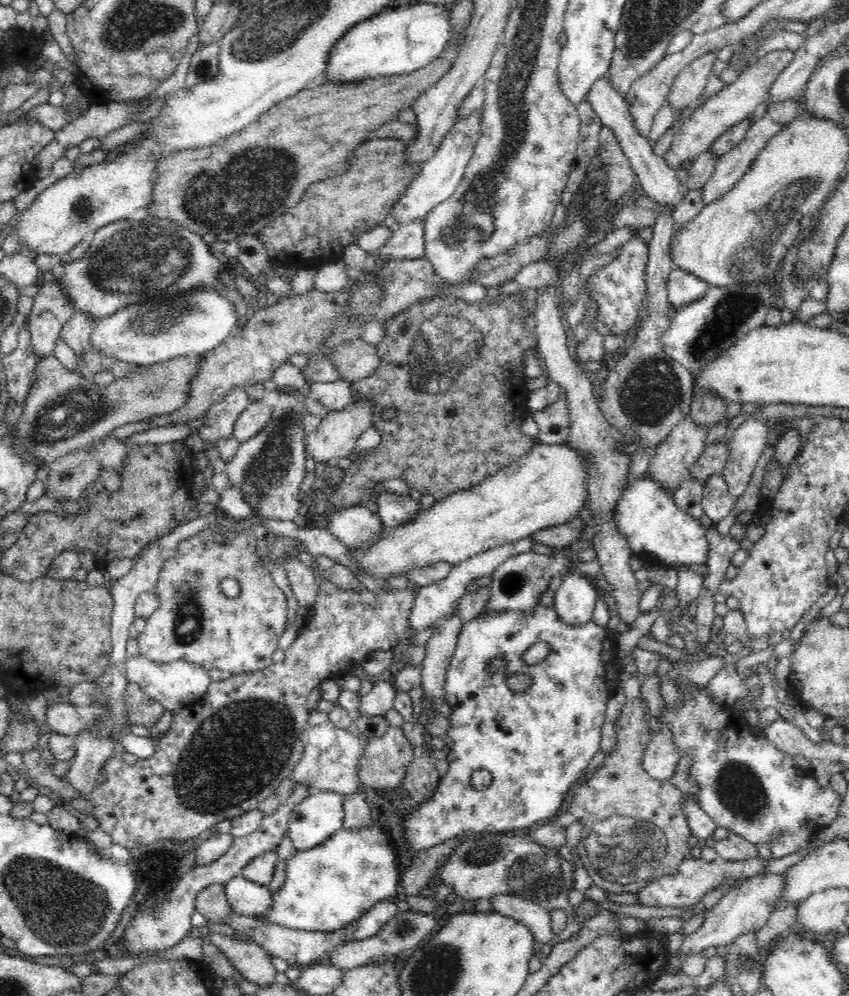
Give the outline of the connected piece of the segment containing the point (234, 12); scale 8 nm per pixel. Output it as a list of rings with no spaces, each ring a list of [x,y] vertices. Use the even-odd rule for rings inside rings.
[[[227,2],[214,4],[204,17],[202,26],[198,26],[198,47],[210,42],[220,41],[221,38],[240,21],[242,13],[248,14],[246,8],[231,6]]]

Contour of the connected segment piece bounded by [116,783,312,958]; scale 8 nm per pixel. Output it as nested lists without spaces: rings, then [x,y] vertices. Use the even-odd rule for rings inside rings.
[[[296,783],[296,790],[292,792],[292,796],[274,814],[263,816],[260,828],[256,832],[247,834],[242,838],[234,837],[233,843],[226,854],[218,858],[213,864],[195,866],[174,886],[174,890],[160,904],[160,908],[146,908],[142,912],[138,912],[130,921],[130,926],[126,928],[126,932],[124,932],[124,946],[116,954],[117,958],[135,957],[147,955],[154,951],[163,951],[182,940],[191,929],[190,917],[194,914],[198,893],[204,890],[206,886],[225,884],[233,876],[240,875],[244,865],[250,864],[256,856],[264,855],[266,852],[277,852],[276,848],[278,848],[282,840],[282,835],[289,829],[289,818],[292,809],[310,794],[312,794],[312,790],[309,790],[307,786]]]

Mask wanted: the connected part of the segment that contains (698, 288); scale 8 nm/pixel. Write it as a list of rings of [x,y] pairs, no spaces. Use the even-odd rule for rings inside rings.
[[[674,267],[669,274],[667,295],[671,304],[679,308],[702,298],[709,287],[707,282],[704,282],[697,276]]]

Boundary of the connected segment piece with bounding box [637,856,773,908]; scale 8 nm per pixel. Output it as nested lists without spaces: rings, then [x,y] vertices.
[[[687,858],[676,867],[676,870],[671,875],[658,877],[654,881],[647,884],[637,892],[637,898],[642,906],[675,906],[676,908],[687,908],[690,905],[701,901],[701,898],[714,887],[719,887],[721,882],[726,878],[726,881],[748,880],[754,876],[758,876],[763,868],[768,866],[770,859],[757,858],[741,861],[727,862],[722,859],[713,862],[707,862],[701,859]]]

